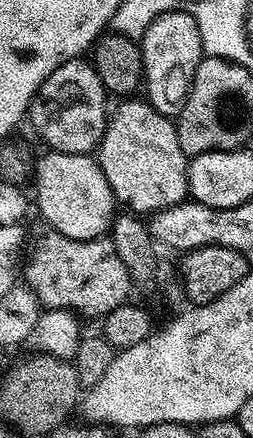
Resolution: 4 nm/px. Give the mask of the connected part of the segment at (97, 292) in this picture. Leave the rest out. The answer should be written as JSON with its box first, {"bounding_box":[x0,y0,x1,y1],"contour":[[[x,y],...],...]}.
{"bounding_box":[23,225,131,317],"contour":[[[41,225],[28,240],[23,279],[37,294],[42,308],[51,311],[70,310],[81,317],[104,317],[130,298],[131,280],[127,265],[123,265],[119,253],[115,253],[112,238],[72,239],[48,225]]]}

